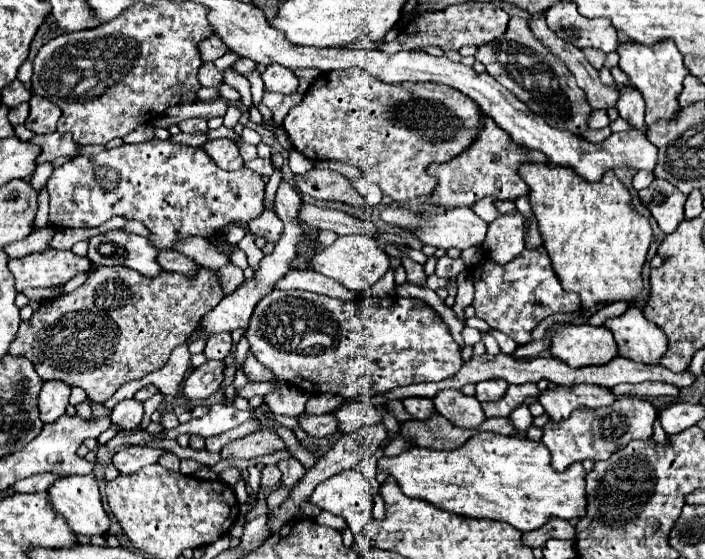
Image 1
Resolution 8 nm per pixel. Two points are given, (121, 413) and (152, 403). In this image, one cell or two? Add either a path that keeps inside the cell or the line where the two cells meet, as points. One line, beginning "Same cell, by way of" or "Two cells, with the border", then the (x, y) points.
Two cells, with the border (138, 429), (144, 416), (144, 407), (142, 403)

